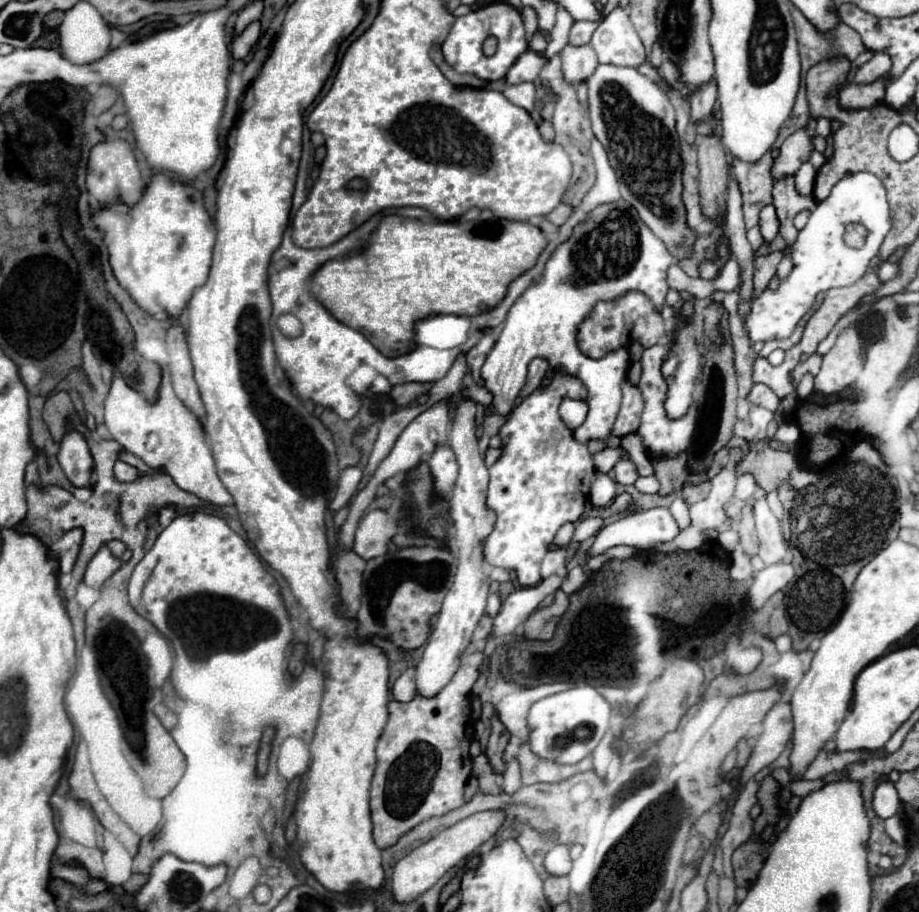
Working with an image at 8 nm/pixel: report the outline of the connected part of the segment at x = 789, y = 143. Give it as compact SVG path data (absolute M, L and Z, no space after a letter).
M798 129L792 133L780 147L780 155L774 161L772 173L774 177L784 177L784 175L794 175L802 163L810 159L810 153L814 151L812 137L808 135L806 129Z

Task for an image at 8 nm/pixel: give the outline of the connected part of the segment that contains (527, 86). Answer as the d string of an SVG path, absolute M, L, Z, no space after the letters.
M518 83L518 85L506 85L504 95L508 101L512 101L518 107L524 107L526 111L532 111L536 105L534 99L534 83Z

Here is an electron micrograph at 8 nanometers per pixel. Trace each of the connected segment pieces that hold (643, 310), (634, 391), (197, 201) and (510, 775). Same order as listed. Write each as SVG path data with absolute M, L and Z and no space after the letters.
M626 293L626 297L620 297L618 301L596 305L594 313L578 329L578 343L586 355L598 359L606 355L610 349L630 347L634 341L640 341L644 347L652 347L660 343L666 333L668 325L654 309L652 301L642 293Z
M626 381L622 391L624 391L624 399L622 399L622 407L620 407L620 413L618 413L618 419L614 425L614 435L618 435L618 437L638 431L640 415L642 415L640 389L634 387L630 381Z
M154 175L138 205L114 205L94 217L106 237L110 265L118 283L152 317L178 317L188 305L192 291L206 283L216 227L204 209L202 193L190 185L180 185L164 175Z
M510 759L504 771L504 783L502 783L506 793L516 793L522 787L522 779L520 779L520 763L518 759Z

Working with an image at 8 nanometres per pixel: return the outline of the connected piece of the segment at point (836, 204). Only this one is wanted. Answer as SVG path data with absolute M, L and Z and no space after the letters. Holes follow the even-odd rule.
M852 173L840 179L830 191L830 195L816 205L806 227L798 233L792 245L794 269L790 271L790 275L780 281L780 287L776 291L764 289L754 299L750 317L746 319L746 331L750 341L772 341L790 337L798 321L812 309L820 291L852 285L866 273L870 259L878 253L890 227L892 221L886 201L886 189L876 175ZM850 223L860 223L868 229L866 243L860 249L846 247L846 243L842 241L844 229Z

